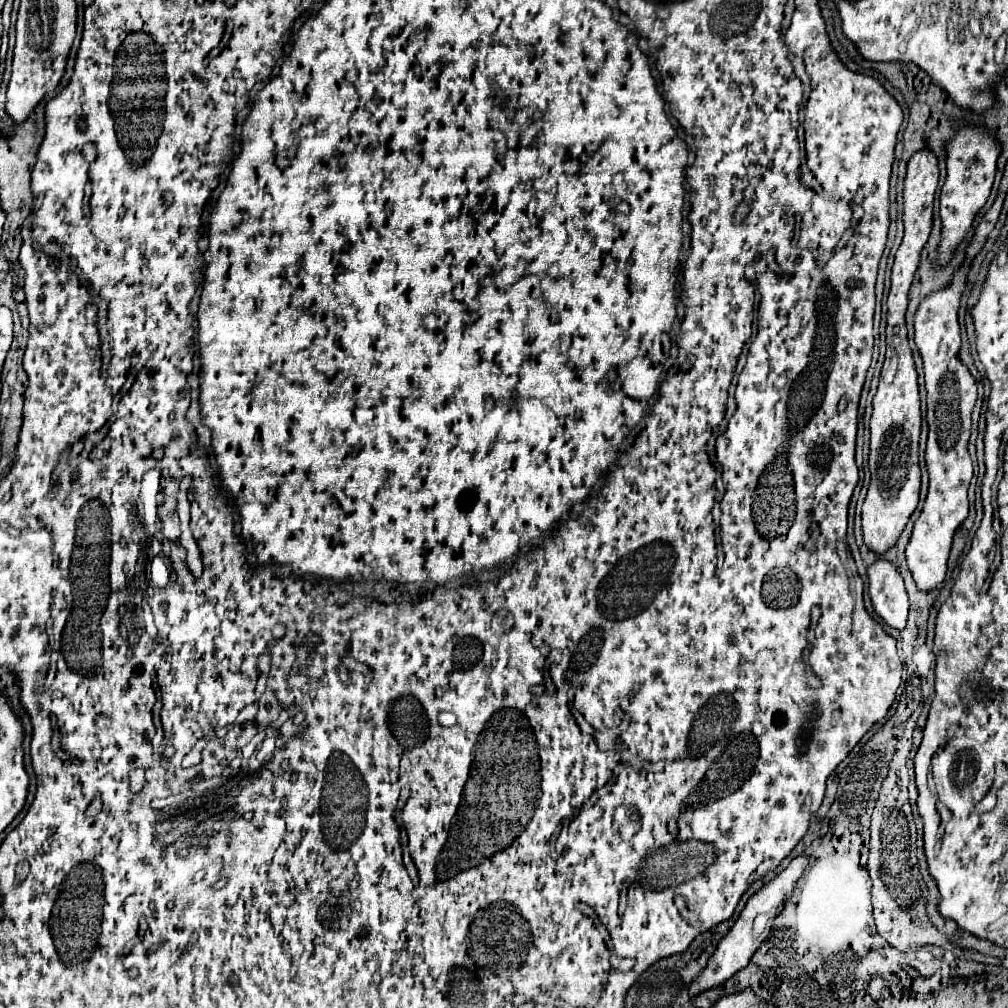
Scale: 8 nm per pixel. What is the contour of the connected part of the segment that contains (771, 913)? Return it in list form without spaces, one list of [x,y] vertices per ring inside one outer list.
[[[799,855],[795,857],[773,881],[769,881],[767,885],[763,885],[745,905],[743,913],[739,915],[739,919],[735,921],[735,925],[729,929],[729,933],[719,941],[715,953],[711,955],[707,967],[701,971],[701,975],[691,983],[691,995],[697,995],[699,991],[705,991],[709,987],[717,987],[719,983],[727,981],[731,975],[735,975],[739,969],[743,969],[749,961],[751,955],[759,949],[759,945],[769,937],[771,927],[775,917],[779,915],[779,911],[783,909],[783,903],[793,895],[795,891],[795,883],[803,877],[803,871],[807,869],[809,857],[807,855]]]

